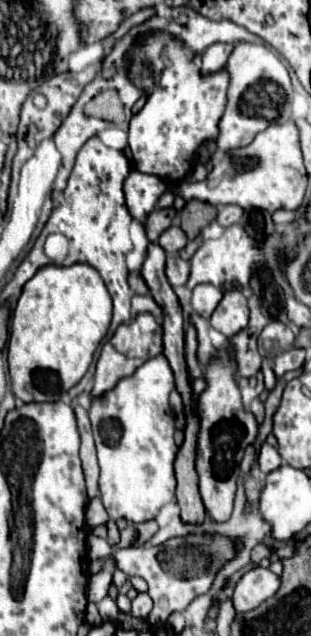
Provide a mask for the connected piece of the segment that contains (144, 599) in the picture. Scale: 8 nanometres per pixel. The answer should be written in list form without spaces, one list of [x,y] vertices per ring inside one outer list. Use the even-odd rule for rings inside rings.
[[[138,593],[136,599],[132,601],[132,615],[140,617],[140,619],[146,619],[150,611],[152,611],[152,599],[150,599],[150,595],[148,593]]]

